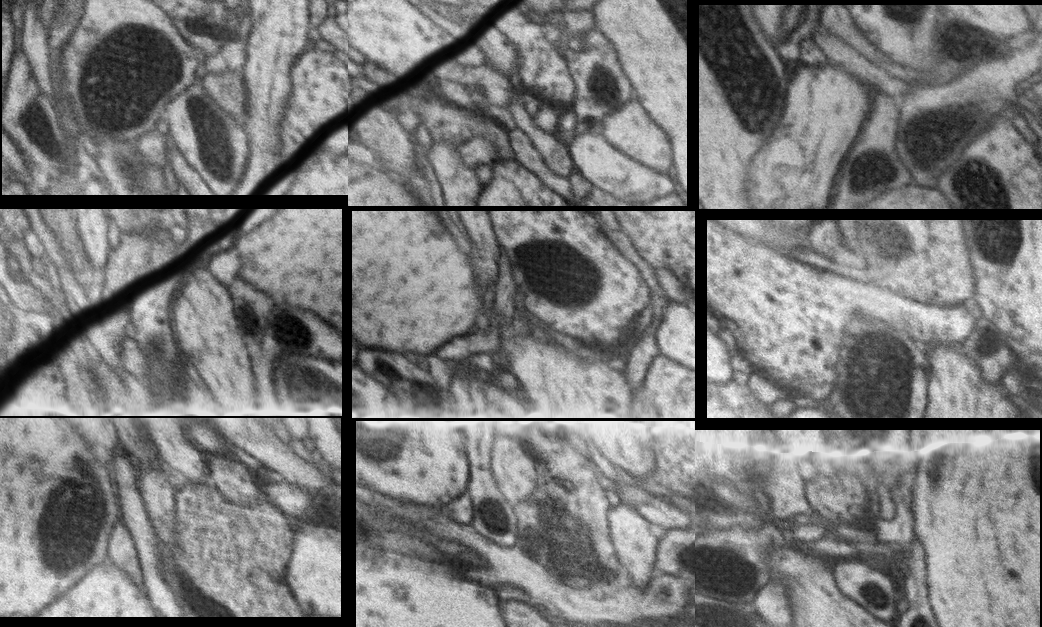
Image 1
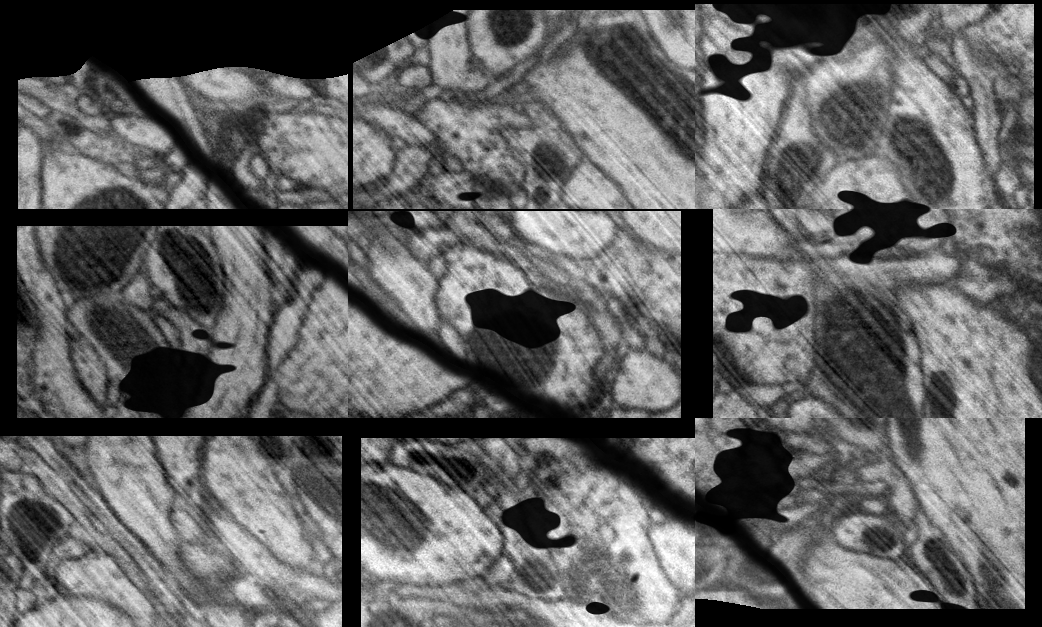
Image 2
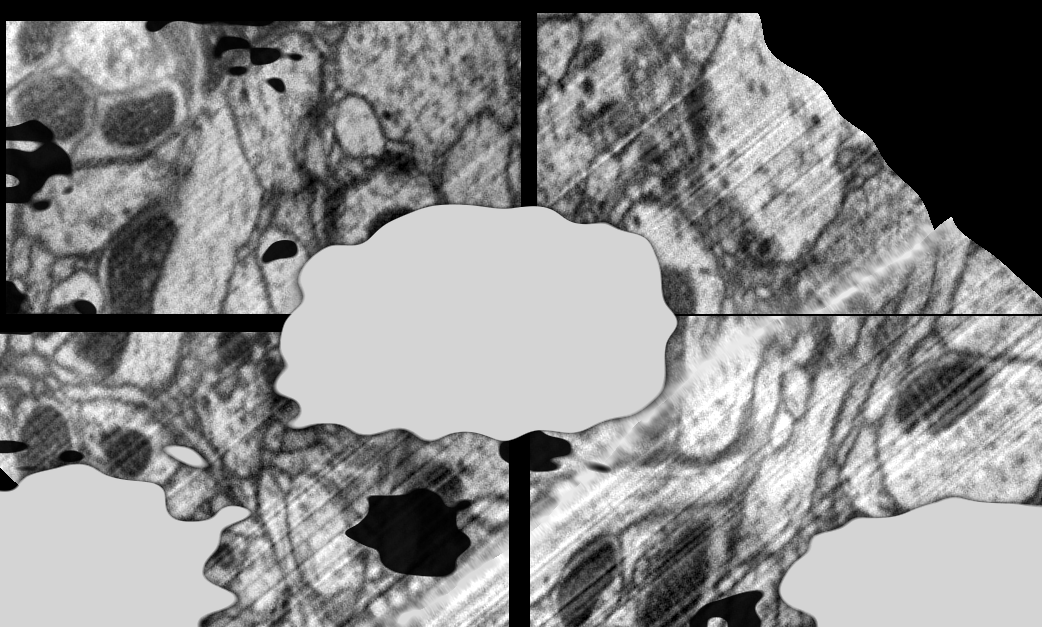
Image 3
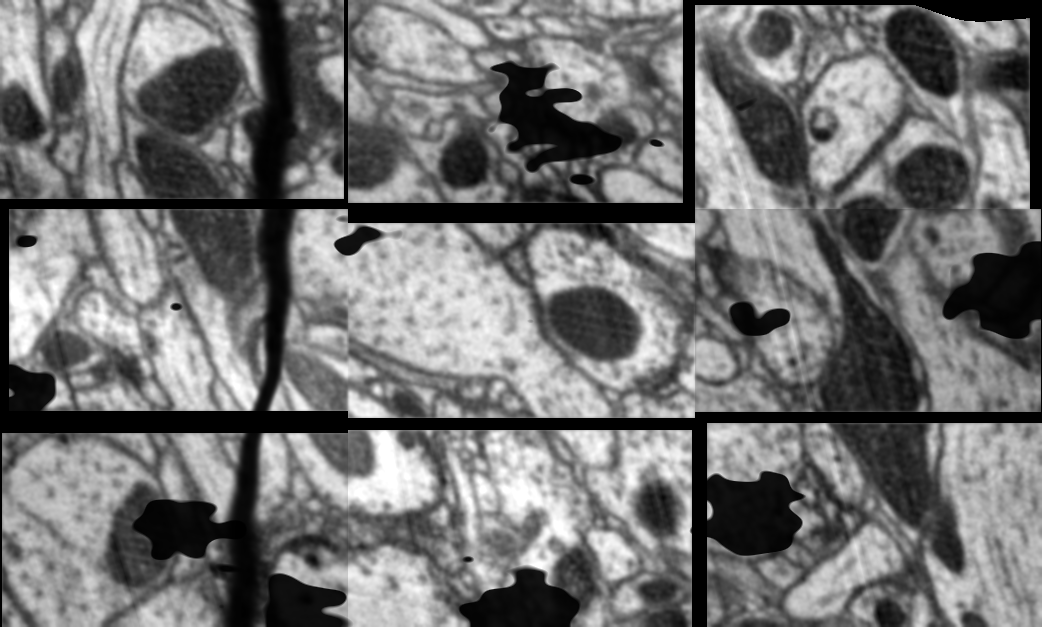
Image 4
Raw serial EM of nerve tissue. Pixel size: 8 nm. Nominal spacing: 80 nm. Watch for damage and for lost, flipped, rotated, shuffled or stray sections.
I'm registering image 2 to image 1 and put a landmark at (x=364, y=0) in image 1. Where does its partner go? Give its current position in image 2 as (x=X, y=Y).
(x=278, y=124)

